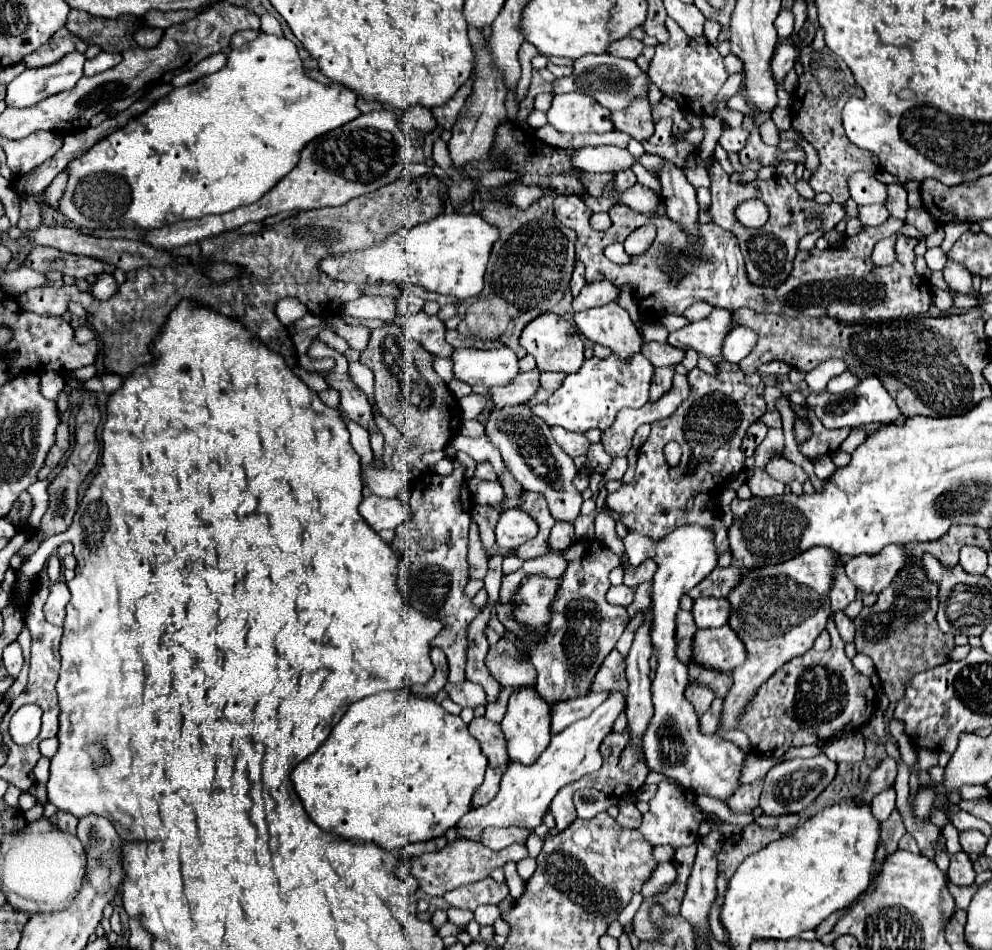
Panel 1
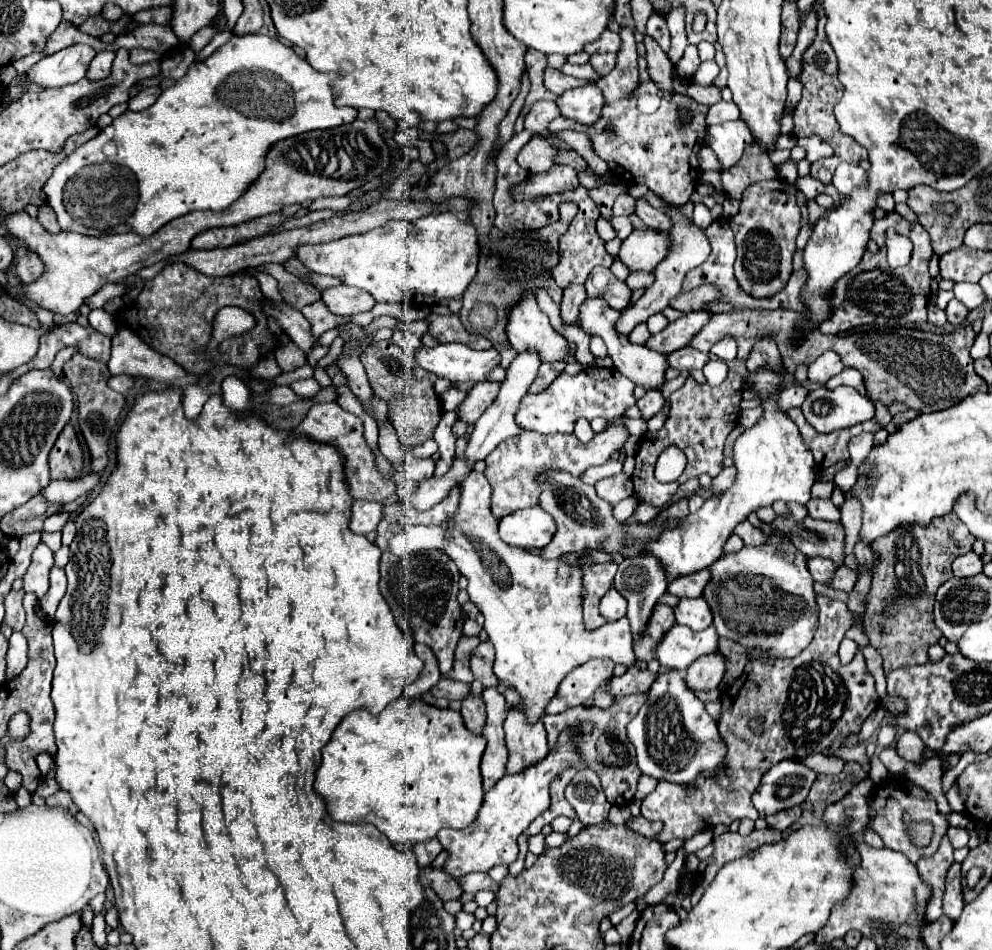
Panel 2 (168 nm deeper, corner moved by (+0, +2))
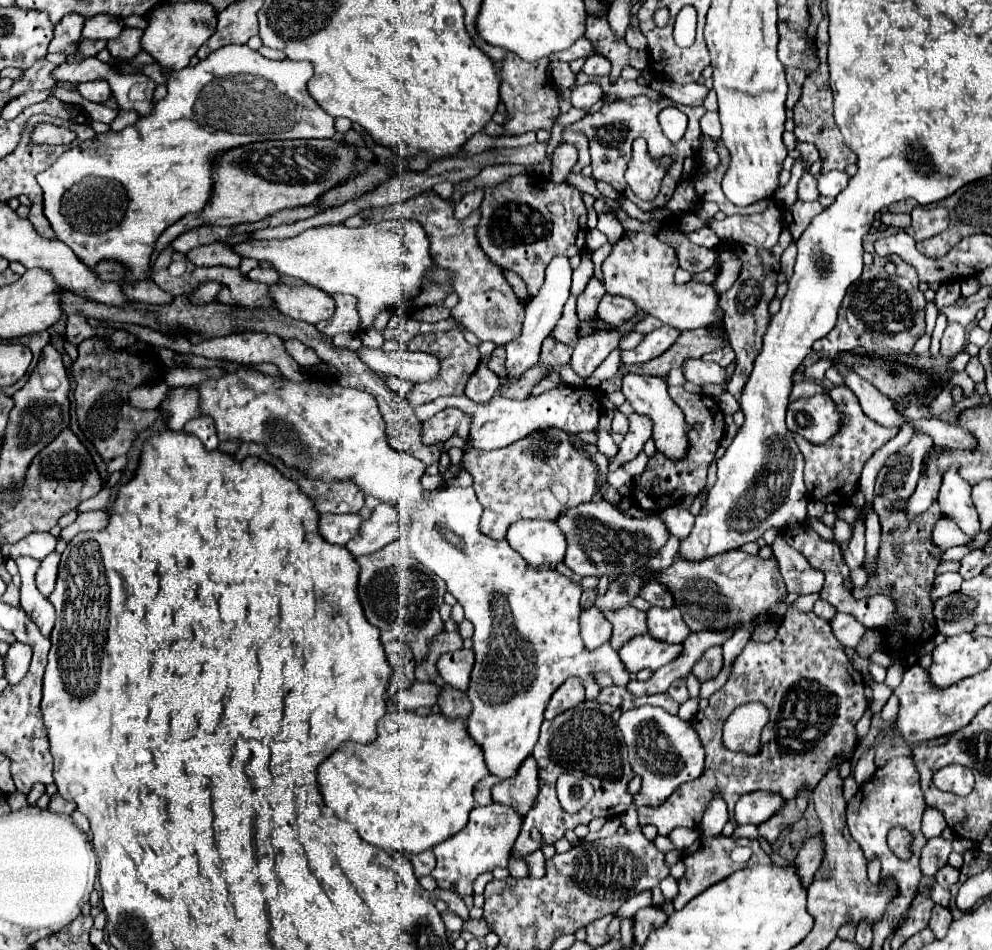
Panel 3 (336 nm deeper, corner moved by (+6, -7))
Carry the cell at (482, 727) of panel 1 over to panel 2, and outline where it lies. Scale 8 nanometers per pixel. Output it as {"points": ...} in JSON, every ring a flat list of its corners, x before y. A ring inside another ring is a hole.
{"points":[[468,693,468,697,464,697,464,703,460,707,460,715,468,729,472,729,474,733,482,733,486,721,486,707,482,695]]}

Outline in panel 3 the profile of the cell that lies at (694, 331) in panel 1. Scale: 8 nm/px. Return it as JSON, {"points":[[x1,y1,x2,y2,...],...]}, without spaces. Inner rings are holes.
{"points":[[662,326,650,334,646,334,644,342,638,344,636,348,624,350,622,362,624,364,642,364,642,362,648,362,652,358,658,358,674,344,674,340,678,336,680,336,680,332,674,330,672,326]]}

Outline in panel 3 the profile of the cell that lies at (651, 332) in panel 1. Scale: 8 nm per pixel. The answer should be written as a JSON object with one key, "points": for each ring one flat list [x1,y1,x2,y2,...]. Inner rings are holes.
{"points":[[616,348,616,350,614,350,614,352,612,352,612,354,610,354,598,368,596,368,596,372,594,372,590,378,586,378,586,386,590,386,590,388,598,388,602,380,612,378,612,376,618,372,620,364,622,364,620,356,622,356,622,350]]}

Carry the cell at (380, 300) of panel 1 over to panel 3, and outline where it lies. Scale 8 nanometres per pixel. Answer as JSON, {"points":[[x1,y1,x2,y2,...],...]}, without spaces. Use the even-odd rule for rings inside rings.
{"points":[[272,284,272,300,282,314,310,324,330,320,336,308,334,300,324,290,312,286]]}

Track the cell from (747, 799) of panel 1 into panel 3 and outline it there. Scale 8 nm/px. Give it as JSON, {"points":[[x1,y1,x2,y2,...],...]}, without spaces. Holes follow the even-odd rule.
{"points":[[792,604,786,610,776,638,768,644,748,642,734,660,728,682,708,702,710,706,690,720,708,754,704,774,694,782,682,784,660,806,638,808,640,824,654,824,662,836,668,836,678,826,698,828,714,796,724,798,732,818,738,796,752,790,778,790,788,800,800,792,814,792,832,766,848,762,854,756,858,746,854,726,868,708,864,684,854,680,852,662,834,636,830,622,812,610,802,612],[750,702,760,702,770,712,760,752,732,752,722,744,722,726,734,708]]}

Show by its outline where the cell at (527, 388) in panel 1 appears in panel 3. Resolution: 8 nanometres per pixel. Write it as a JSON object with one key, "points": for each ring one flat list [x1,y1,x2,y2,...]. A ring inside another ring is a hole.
{"points":[[446,408,446,410,438,412,434,418,424,422,422,440,428,446,434,442,440,442,440,440,446,442,452,436,460,436,466,440,466,436,470,434,470,424,472,424,470,414,464,414,458,408]]}

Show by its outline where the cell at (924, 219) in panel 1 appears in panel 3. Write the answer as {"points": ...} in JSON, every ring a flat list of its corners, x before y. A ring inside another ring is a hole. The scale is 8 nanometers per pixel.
{"points":[[882,214,882,222,886,226,898,226,898,228,908,228,910,226,910,214]]}

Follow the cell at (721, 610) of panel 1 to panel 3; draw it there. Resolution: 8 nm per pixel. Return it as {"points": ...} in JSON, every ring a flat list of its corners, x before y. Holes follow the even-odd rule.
{"points":[[650,608,648,610,648,632,664,642,684,642,690,634,682,612,678,608]]}

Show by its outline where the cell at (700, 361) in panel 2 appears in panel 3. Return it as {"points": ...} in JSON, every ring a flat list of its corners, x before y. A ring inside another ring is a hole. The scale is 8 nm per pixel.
{"points":[[686,360,682,366,684,378,696,386,702,384,712,384,712,382,724,382,726,374,724,368,714,364,714,362,704,362,704,360]]}

